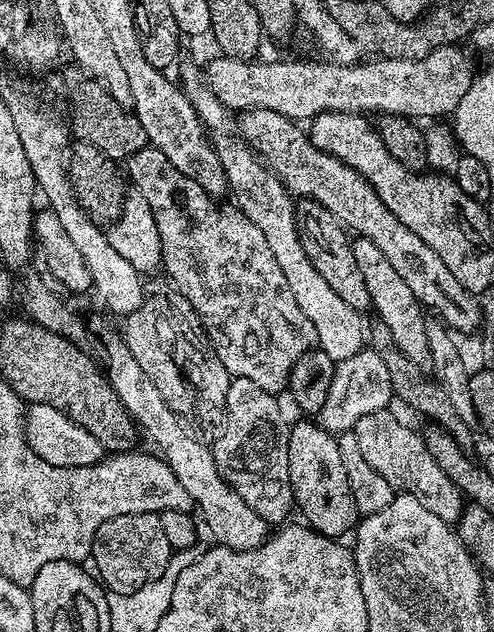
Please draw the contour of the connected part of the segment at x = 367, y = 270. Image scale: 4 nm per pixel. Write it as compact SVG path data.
M359 237L352 242L353 254L357 259L358 268L365 279L366 288L369 289L371 306L374 314L393 333L393 341L397 341L397 349L413 361L413 365L424 369L431 367L431 354L429 353L429 337L427 336L427 320L425 308L417 301L415 294L405 285L405 277L401 277L393 269L392 263L385 258L385 253L373 245L366 237Z

